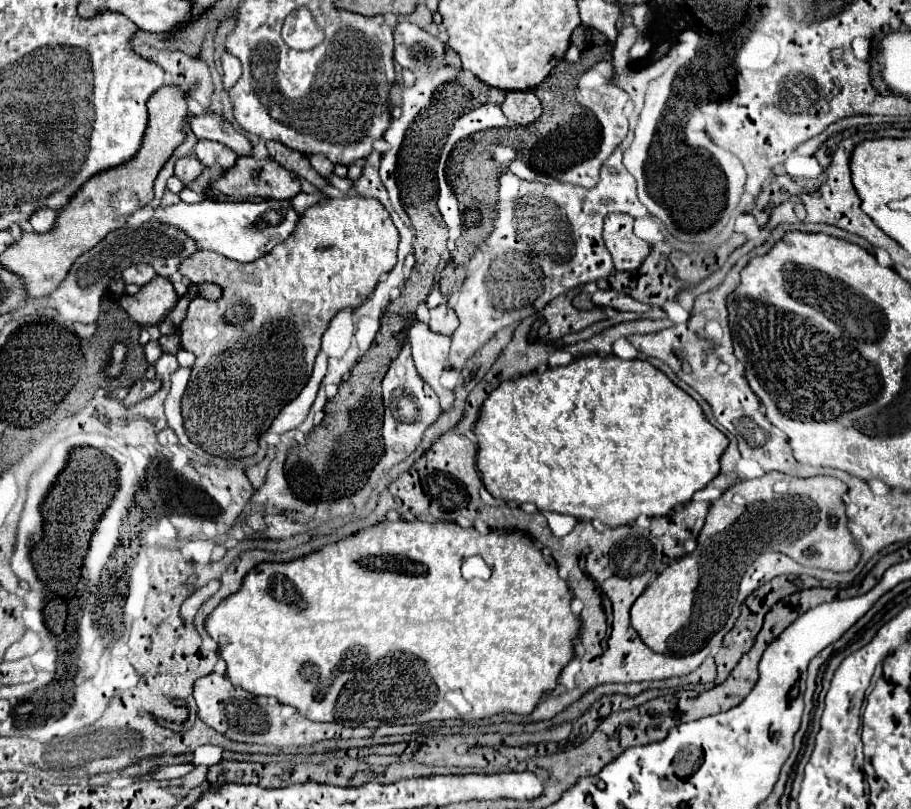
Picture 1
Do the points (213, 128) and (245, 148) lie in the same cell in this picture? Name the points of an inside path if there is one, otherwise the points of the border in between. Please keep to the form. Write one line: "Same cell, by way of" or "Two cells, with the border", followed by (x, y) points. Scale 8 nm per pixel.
Same cell, by way of (217, 132)

